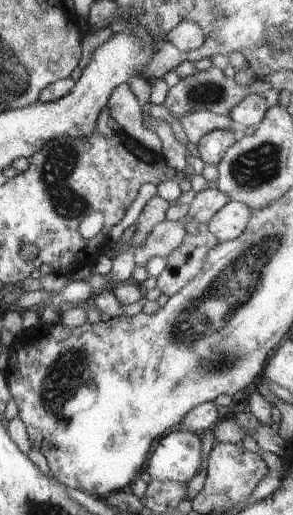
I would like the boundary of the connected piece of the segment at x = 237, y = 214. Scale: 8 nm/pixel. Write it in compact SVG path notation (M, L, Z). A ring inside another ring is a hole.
M229 200L210 218L207 225L220 243L228 242L238 238L246 230L252 213L253 210L244 203Z

